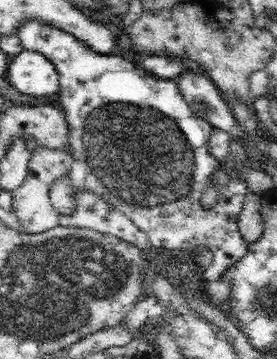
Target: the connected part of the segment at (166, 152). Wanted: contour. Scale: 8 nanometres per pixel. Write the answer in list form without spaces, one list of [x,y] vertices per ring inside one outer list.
[[[39,20],[23,21],[17,33],[25,50],[45,55],[58,71],[60,88],[57,94],[69,127],[67,149],[73,162],[69,173],[49,186],[49,199],[54,210],[62,216],[69,216],[75,210],[76,194],[79,191],[94,192],[140,228],[147,235],[151,246],[184,251],[191,249],[194,252],[198,249],[211,251],[213,263],[204,272],[202,284],[219,279],[231,264],[241,260],[243,254],[247,253],[248,242],[241,237],[237,224],[248,193],[247,183],[241,177],[229,177],[226,184],[220,186],[217,202],[209,210],[201,205],[201,196],[209,176],[222,168],[207,147],[213,127],[189,108],[177,82],[156,78],[121,56],[95,52],[75,38],[74,34]]]

